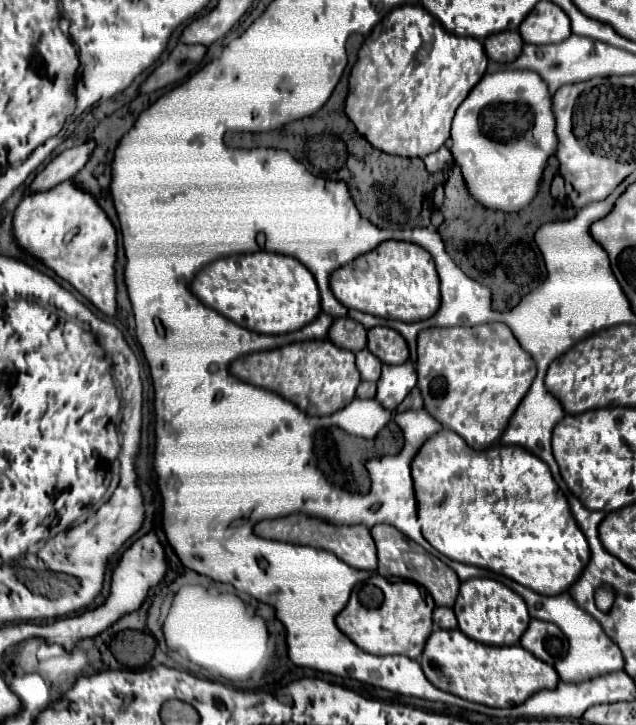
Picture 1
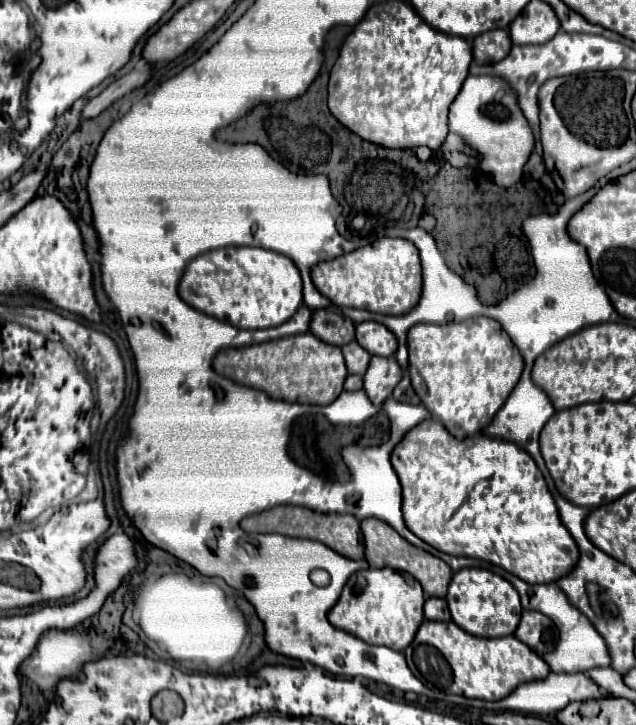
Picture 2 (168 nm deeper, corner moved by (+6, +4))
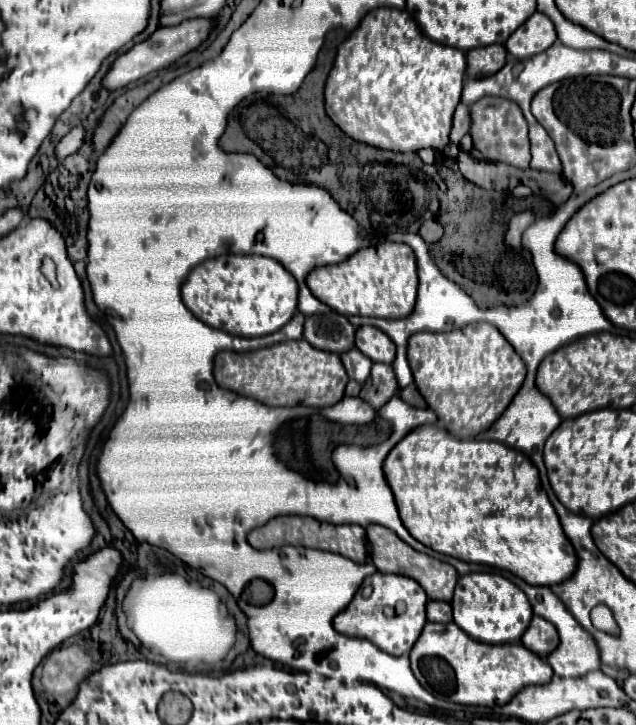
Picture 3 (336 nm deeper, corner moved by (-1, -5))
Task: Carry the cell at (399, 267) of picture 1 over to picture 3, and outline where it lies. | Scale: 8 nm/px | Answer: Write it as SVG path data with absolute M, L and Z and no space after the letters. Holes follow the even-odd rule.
M384 241L376 247L366 247L336 265L324 265L306 277L306 285L316 299L338 311L340 315L364 315L402 319L412 313L418 291L416 257L406 243Z

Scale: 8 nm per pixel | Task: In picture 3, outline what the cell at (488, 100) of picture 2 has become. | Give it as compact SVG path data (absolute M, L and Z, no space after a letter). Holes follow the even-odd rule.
M458 105L454 112L454 121L452 121L452 129L450 129L450 141L452 143L460 143L460 139L468 133L468 107L466 105Z

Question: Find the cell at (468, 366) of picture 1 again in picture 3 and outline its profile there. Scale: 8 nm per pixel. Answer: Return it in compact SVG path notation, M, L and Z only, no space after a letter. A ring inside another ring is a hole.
M472 323L448 333L414 333L408 341L408 363L428 407L460 439L476 437L488 429L508 407L526 377L524 361L490 323Z

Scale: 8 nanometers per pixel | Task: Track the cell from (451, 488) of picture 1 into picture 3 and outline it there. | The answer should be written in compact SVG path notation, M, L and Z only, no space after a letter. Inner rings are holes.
M420 425L388 453L382 469L394 493L404 527L426 547L462 561L506 569L530 585L550 587L566 581L576 571L576 551L566 539L558 515L540 485L538 469L524 453L500 445L498 441L462 441L436 425Z

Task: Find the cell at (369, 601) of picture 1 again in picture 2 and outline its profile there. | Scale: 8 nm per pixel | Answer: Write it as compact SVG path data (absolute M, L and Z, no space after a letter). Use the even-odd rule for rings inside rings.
M367 568L347 580L339 602L329 612L329 622L363 642L401 652L413 642L417 628L425 620L423 604L425 596L417 580L407 582L407 578L393 568Z

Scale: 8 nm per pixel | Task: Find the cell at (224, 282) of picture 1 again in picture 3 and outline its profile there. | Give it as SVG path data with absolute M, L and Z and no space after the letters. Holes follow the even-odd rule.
M222 255L208 259L190 271L182 285L182 301L200 321L214 329L224 329L238 337L262 337L278 331L292 319L298 305L298 285L276 259L262 255Z

